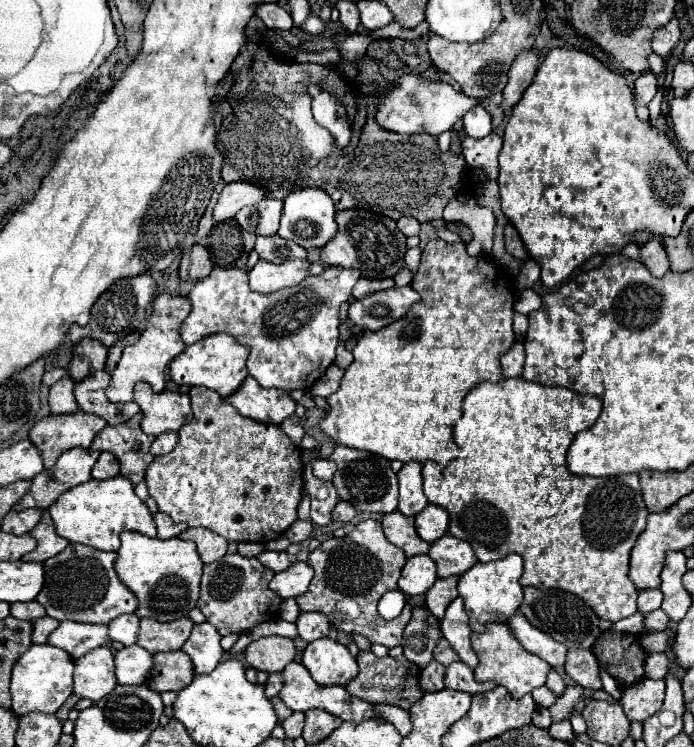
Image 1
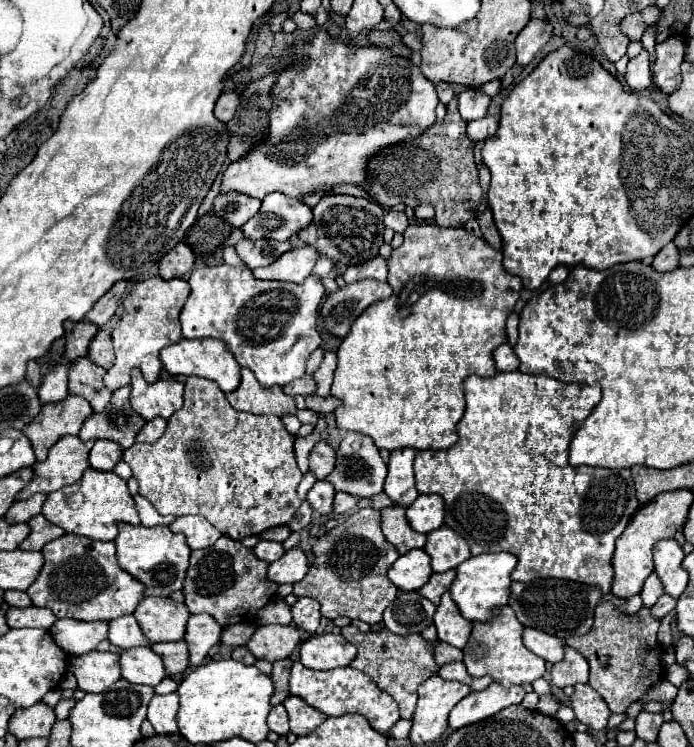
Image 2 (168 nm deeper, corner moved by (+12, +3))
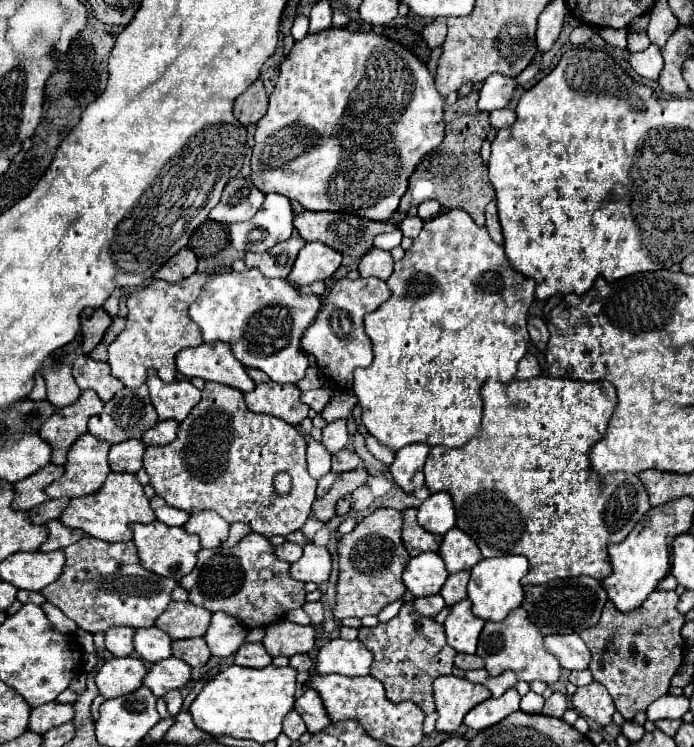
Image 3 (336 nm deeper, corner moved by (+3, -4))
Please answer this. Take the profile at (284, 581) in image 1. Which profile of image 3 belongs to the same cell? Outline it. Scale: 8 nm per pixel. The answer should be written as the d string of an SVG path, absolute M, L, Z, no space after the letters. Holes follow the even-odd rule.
M307 544L303 546L303 556L291 564L291 576L299 582L323 584L331 572L331 556L327 548Z

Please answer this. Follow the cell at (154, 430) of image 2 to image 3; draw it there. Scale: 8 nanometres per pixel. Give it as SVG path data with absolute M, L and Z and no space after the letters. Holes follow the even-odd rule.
M163 420L163 422L159 422L155 428L147 430L141 440L143 440L147 446L151 446L151 444L169 444L169 442L175 440L177 428L179 428L179 424L177 424L175 420Z

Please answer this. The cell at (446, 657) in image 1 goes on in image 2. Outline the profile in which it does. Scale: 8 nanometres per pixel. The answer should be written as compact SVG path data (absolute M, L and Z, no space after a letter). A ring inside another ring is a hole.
M440 643L434 649L434 659L436 659L438 665L446 665L446 663L452 663L452 661L462 661L462 651L448 645L448 643Z

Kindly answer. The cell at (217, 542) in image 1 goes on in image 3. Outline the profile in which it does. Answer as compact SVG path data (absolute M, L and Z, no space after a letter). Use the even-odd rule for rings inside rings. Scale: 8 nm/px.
M215 512L193 514L187 520L185 528L187 528L187 532L199 536L203 548L219 548L229 534L229 524Z

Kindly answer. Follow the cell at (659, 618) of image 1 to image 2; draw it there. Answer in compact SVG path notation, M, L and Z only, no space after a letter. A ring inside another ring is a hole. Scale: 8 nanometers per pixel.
M664 593L664 595L656 601L656 605L652 607L652 615L658 617L658 619L662 619L664 615L668 615L668 613L676 607L676 603L678 603L678 599L674 599L674 597L670 597L670 595Z

